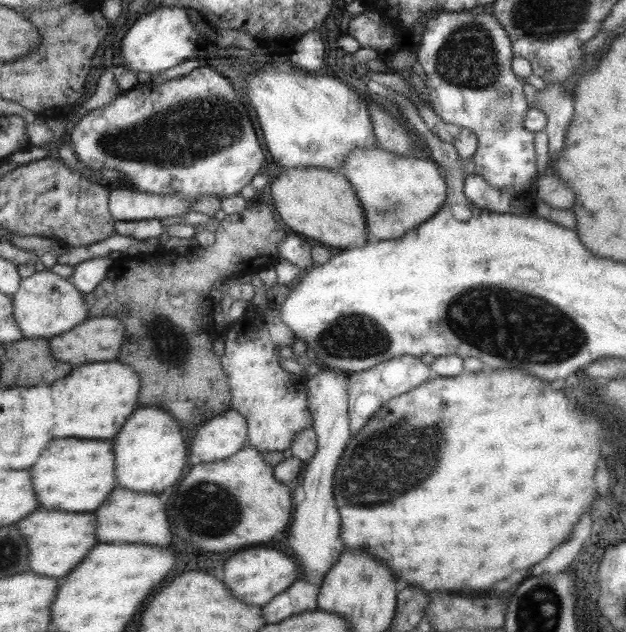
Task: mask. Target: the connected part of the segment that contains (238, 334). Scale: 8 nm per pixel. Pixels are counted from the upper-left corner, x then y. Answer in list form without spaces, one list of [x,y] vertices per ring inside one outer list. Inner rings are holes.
[[[270,299],[269,304],[269,308],[265,310],[259,310],[253,306],[239,319],[227,323],[227,336],[225,336],[224,342],[225,354],[221,358],[232,394],[231,409],[240,412],[247,419],[248,444],[262,453],[283,452],[283,450],[291,448],[295,435],[313,424],[313,414],[311,414],[308,404],[307,376],[291,374],[281,366],[283,356],[279,354],[279,349],[292,345],[295,342],[295,336],[290,330],[291,328],[281,318],[281,304]]]

